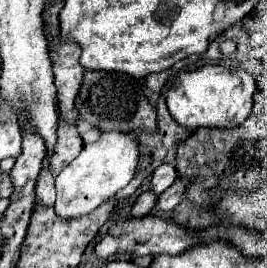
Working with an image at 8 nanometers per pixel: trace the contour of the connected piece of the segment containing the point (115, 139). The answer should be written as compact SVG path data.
M102 132L96 142L84 144L82 152L56 178L56 214L62 218L78 218L96 210L132 180L138 154L138 138L134 132Z

